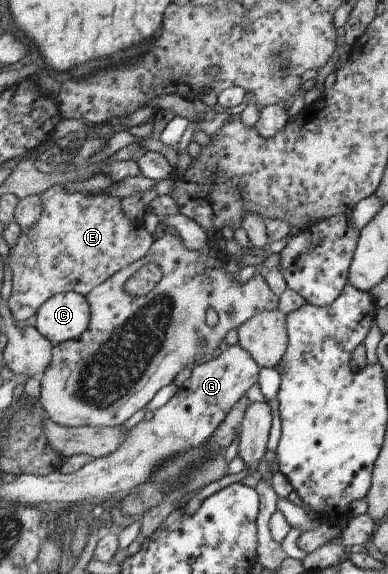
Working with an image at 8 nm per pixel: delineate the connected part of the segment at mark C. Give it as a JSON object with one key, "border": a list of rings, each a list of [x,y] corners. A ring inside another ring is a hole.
{"border":[[[59,292],[47,298],[36,311],[34,328],[53,345],[75,339],[88,326],[90,311],[85,295]]]}

